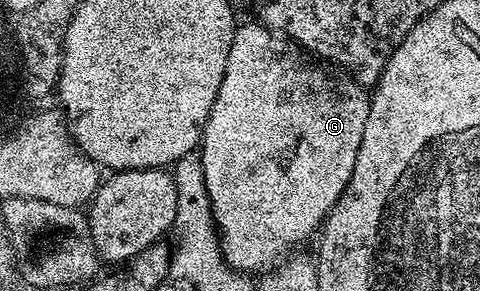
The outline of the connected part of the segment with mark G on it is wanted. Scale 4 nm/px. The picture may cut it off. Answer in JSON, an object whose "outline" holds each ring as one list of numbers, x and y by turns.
{"outline":[[254,21,254,23,245,23,242,27,240,24,234,30,231,53,227,53,227,69,223,73,219,93,215,93,215,105,211,105,211,113,205,123,205,131,201,135,199,144,203,177,206,178,206,189,213,209,213,217,216,219,215,227,220,234,221,257,234,271,268,272,270,269,284,264,287,256,298,250,296,247,300,243,305,243,313,234,313,238,318,234,319,228,329,215,329,210,336,205,337,198,343,194,345,187,351,181,351,173,355,169,355,157,359,153,359,145,363,141,363,129,367,125,370,98,370,92,360,83,356,83,344,73,338,73,336,70,314,61,292,39,285,38,279,31,272,31,264,23]]}

